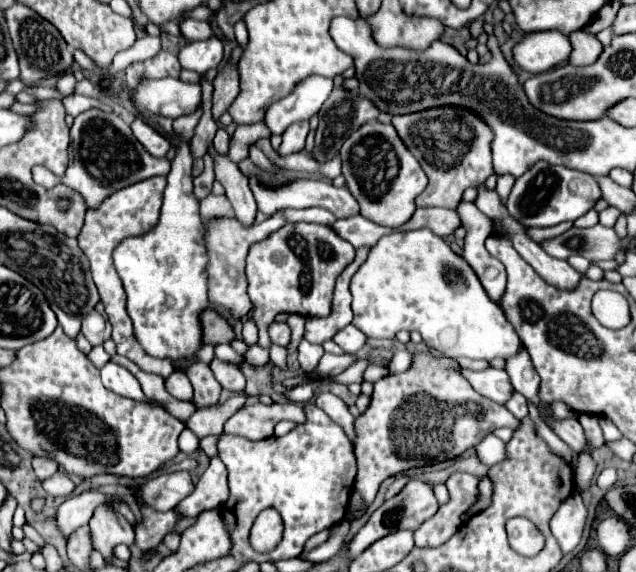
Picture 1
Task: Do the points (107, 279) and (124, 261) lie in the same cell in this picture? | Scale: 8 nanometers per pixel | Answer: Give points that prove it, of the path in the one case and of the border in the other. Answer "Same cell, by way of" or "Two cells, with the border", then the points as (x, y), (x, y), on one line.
Two cells, with the border (149, 230), (142, 235), (124, 238), (124, 241), (121, 241), (120, 245), (116, 246), (112, 254), (116, 272), (127, 294), (126, 308), (128, 313)

